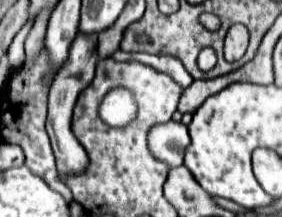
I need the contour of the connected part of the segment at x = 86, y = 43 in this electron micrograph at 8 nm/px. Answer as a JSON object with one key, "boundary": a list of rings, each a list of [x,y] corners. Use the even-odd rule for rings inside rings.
{"boundary":[[[78,33],[78,37],[70,45],[68,61],[58,71],[58,75],[56,75],[56,79],[50,87],[46,131],[50,135],[50,143],[52,143],[52,151],[54,151],[54,157],[56,157],[56,167],[58,167],[60,177],[82,175],[88,169],[88,155],[72,133],[72,111],[74,111],[74,105],[76,105],[76,99],[78,99],[80,91],[86,89],[94,79],[94,69],[96,69],[96,63],[98,63],[96,39],[98,39],[98,35],[80,35]]]}

